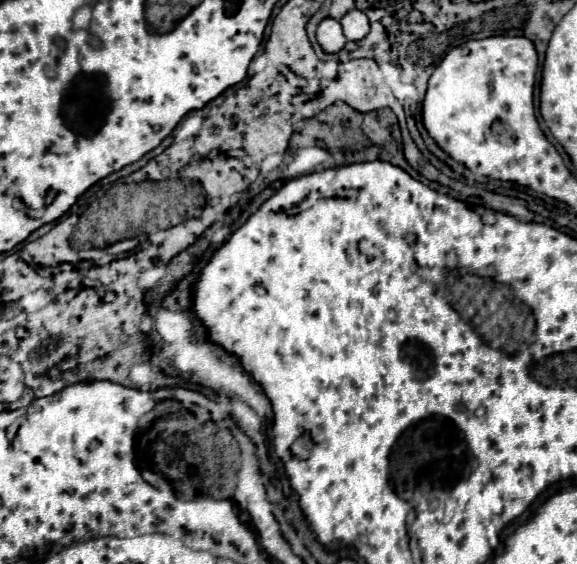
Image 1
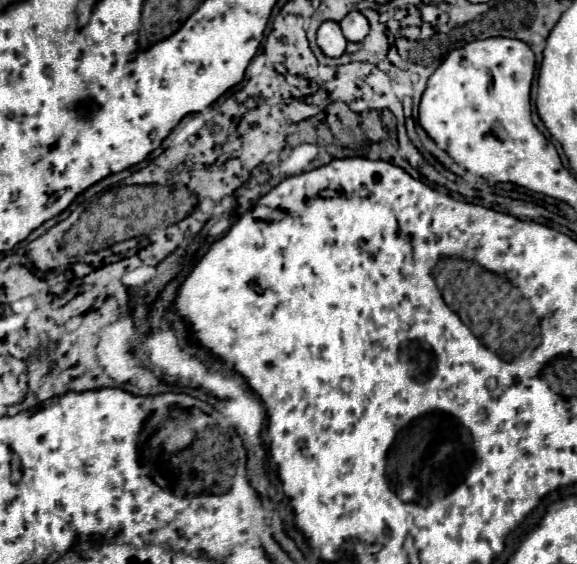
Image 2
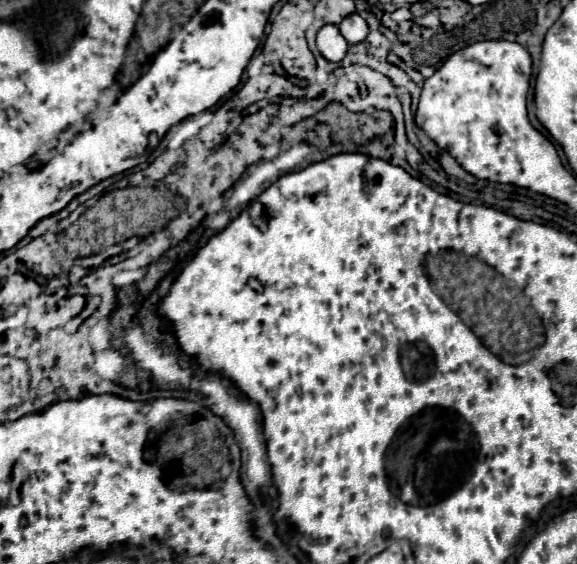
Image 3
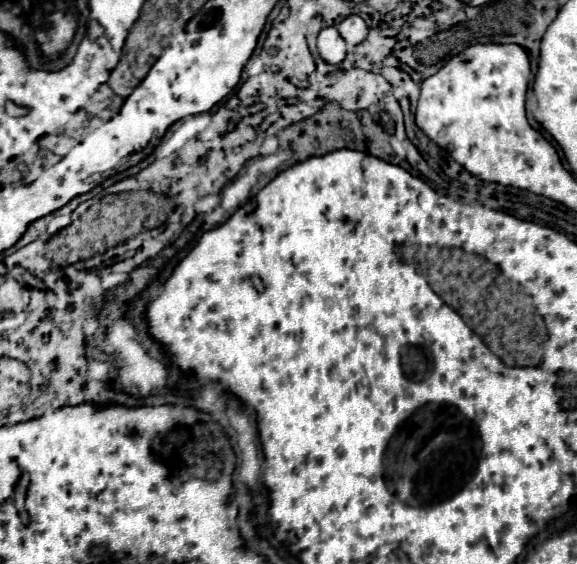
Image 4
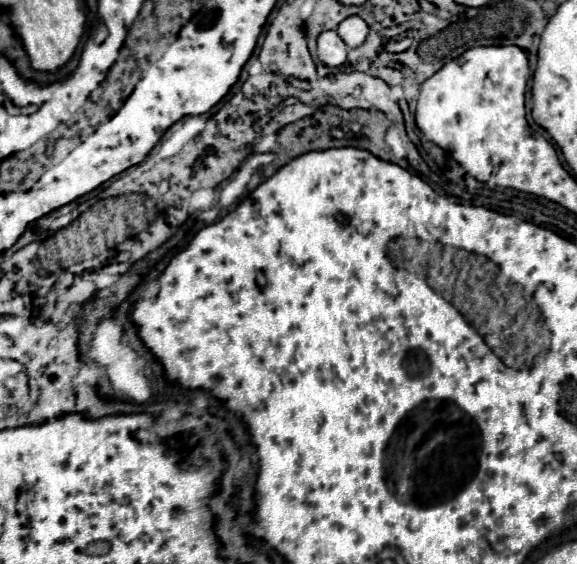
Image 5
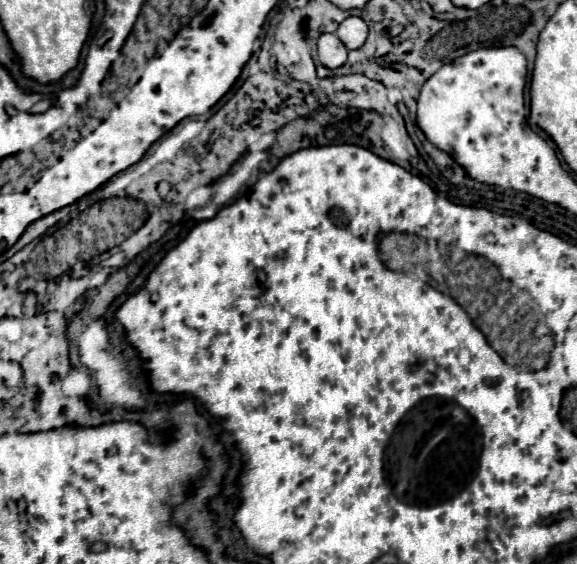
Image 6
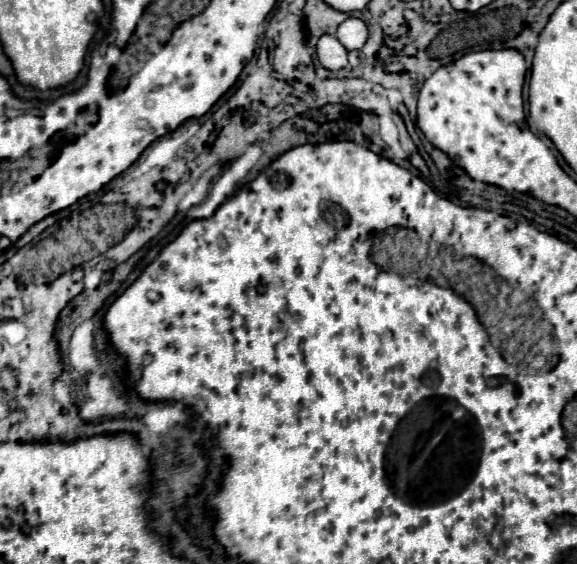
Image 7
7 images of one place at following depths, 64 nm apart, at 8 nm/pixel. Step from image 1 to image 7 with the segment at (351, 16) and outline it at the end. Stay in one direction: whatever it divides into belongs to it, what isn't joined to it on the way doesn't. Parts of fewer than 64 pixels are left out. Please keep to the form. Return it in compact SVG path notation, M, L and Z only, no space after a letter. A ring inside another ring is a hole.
M348 18L344 24L340 24L336 38L342 42L346 50L360 50L368 40L368 28L358 18Z

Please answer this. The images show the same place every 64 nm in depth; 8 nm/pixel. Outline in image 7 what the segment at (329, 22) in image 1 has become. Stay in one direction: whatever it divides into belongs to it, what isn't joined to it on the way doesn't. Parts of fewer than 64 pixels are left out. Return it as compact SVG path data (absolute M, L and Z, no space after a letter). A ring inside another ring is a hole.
M322 36L318 40L318 48L316 48L318 60L326 70L340 70L344 66L348 66L348 50L340 44L340 40L336 36Z

